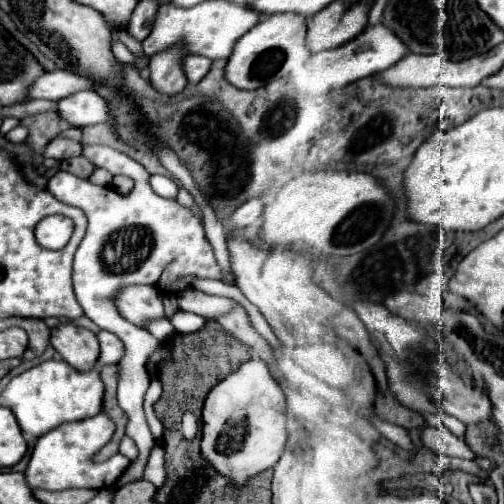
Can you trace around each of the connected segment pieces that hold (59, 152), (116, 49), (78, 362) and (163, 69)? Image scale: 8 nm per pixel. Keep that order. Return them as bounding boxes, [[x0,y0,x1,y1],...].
[[44,138,82,160],[112,40,134,64],[50,324,100,370],[150,48,188,96]]

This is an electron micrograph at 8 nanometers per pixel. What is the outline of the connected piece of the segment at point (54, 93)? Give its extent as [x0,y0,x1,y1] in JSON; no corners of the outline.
[30,70,96,102]

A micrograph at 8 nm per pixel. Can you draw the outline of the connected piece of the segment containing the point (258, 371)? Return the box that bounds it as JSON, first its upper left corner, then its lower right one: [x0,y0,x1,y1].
[202,360,286,488]

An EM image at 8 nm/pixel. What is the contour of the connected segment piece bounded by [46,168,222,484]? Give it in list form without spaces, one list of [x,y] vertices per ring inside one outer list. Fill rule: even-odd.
[[[140,168],[140,180],[136,182],[134,190],[126,196],[118,194],[110,186],[94,186],[90,180],[78,178],[64,170],[56,172],[48,180],[46,188],[60,202],[78,206],[88,218],[88,230],[76,250],[74,266],[72,266],[74,294],[84,314],[96,326],[116,334],[122,340],[122,344],[126,344],[126,356],[122,356],[122,360],[118,362],[118,404],[128,416],[126,434],[136,442],[140,456],[120,478],[120,484],[142,480],[148,454],[154,446],[154,438],[150,434],[142,410],[144,394],[150,386],[146,358],[155,351],[159,341],[146,330],[126,322],[118,314],[114,306],[114,294],[128,284],[164,286],[168,278],[174,280],[180,274],[222,280],[222,272],[214,260],[212,246],[204,236],[204,228],[200,220],[188,208],[182,208],[176,200],[166,200],[158,196],[150,186],[144,168]]]

